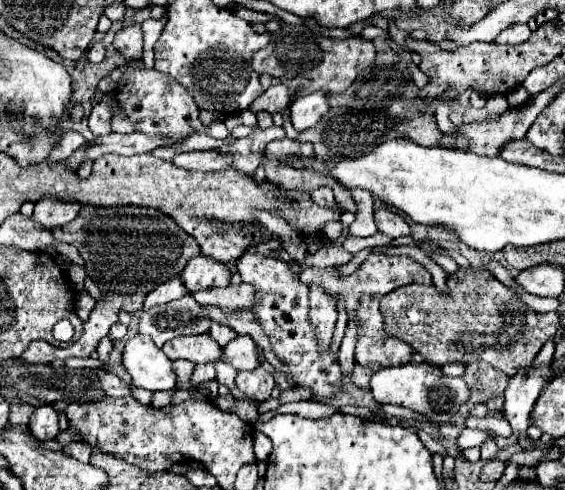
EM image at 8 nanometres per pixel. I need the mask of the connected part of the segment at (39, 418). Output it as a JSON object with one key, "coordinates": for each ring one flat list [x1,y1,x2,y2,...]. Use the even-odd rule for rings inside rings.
{"coordinates":[[51,404,35,408,35,412,31,414,31,420,29,420,29,430,41,442,55,438,59,434,59,420,57,420,55,408]]}

